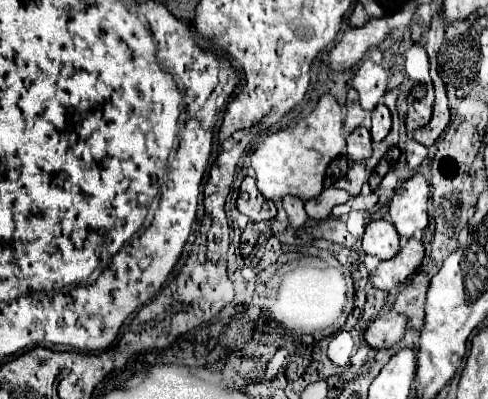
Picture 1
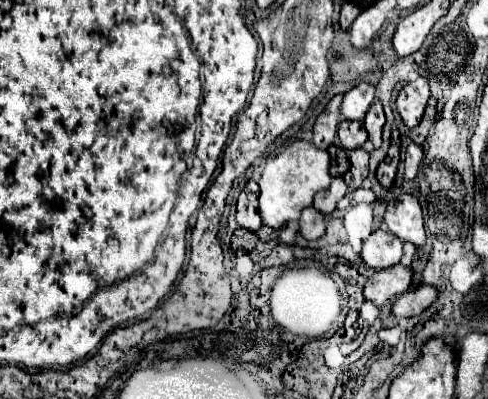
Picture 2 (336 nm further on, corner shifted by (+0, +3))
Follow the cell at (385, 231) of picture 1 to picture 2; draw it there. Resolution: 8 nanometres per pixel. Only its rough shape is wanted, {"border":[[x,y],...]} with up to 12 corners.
{"border":[[379,229],[363,243],[361,259],[381,271],[399,263],[403,243]]}

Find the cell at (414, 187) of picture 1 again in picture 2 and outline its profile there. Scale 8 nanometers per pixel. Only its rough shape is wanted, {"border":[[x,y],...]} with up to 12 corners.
{"border":[[413,195],[387,205],[385,223],[401,241],[425,245],[423,211]]}

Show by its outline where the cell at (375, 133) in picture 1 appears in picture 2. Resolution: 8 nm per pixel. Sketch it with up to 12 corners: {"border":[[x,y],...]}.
{"border":[[373,101],[363,125],[375,149],[385,123],[381,101]]}

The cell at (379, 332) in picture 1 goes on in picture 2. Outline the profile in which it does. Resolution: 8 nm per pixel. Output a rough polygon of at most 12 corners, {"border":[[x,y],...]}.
{"border":[[419,285],[403,293],[395,317],[415,317],[437,299],[433,285]]}

